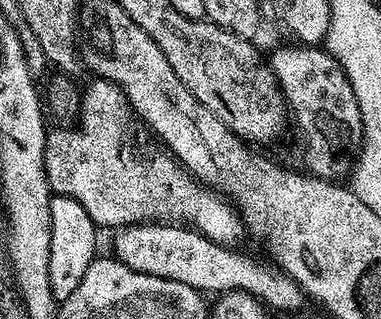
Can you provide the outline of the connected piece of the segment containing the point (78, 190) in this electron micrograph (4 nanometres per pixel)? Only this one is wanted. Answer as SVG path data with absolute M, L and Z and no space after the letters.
M95 78L91 82L83 88L81 97L81 132L73 128L75 126L61 126L57 128L58 132L48 133L45 142L45 174L50 189L56 195L78 200L94 224L102 229L120 230L134 224L176 224L192 226L217 244L236 245L236 240L247 232L236 207L222 193L198 180L176 156L164 151L157 152L154 156L140 156L131 145L125 144L125 131L129 128L125 115L130 115L131 108L124 91L110 80Z

